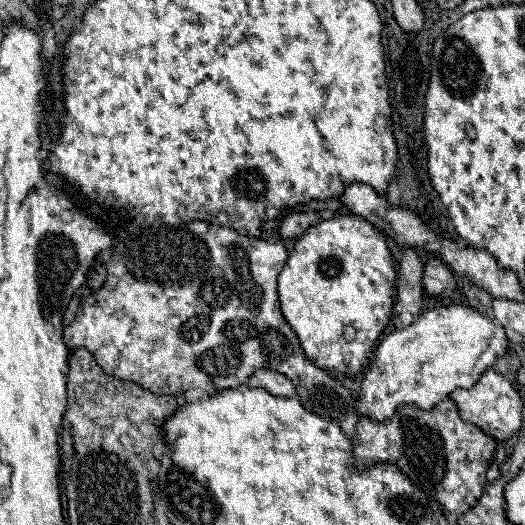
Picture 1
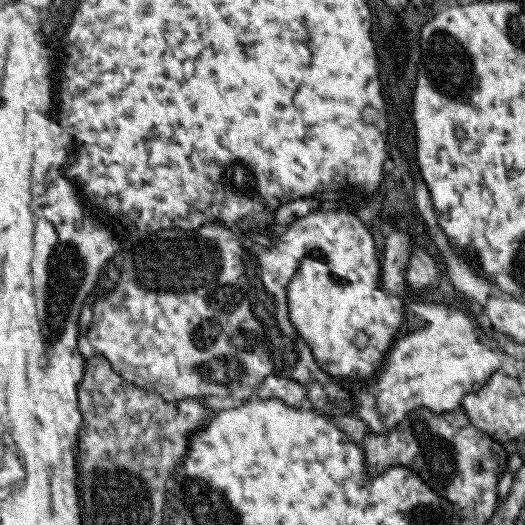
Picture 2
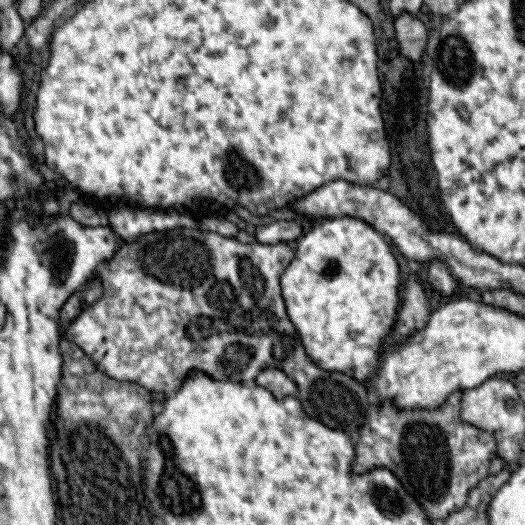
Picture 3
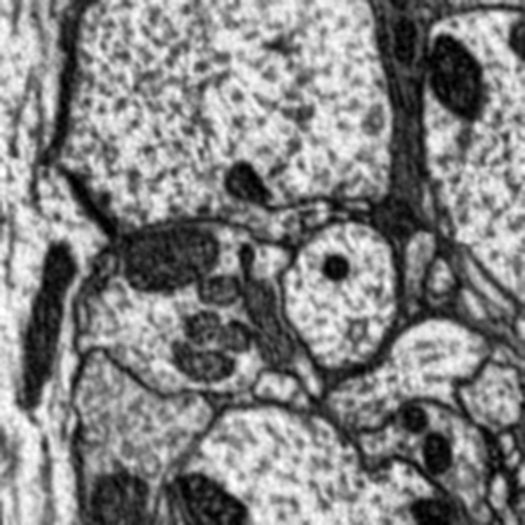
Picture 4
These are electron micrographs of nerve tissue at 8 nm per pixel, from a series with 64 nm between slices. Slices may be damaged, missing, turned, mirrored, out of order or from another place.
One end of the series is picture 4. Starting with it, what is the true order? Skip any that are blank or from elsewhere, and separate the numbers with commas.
4, 2, 1, 3

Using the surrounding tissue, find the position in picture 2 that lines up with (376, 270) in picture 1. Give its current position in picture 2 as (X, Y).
(363, 263)

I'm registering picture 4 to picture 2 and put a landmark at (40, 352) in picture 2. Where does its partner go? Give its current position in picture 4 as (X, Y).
(37, 347)

